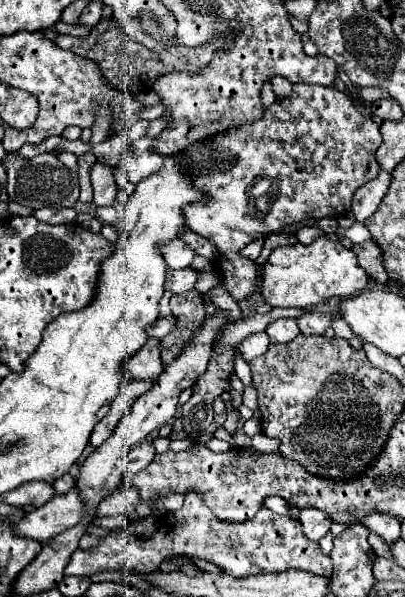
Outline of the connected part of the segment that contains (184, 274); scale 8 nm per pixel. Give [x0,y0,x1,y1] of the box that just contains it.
[165,267,199,293]

